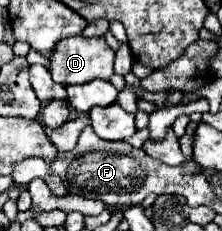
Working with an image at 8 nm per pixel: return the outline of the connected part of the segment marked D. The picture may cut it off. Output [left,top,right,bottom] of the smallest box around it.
[51,36,115,84]

